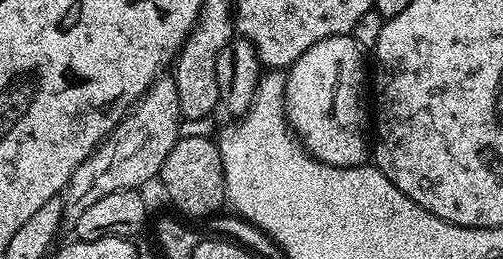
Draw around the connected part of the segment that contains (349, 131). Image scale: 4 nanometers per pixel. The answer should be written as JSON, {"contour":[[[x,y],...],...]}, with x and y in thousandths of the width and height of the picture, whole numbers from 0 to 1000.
{"contour":[[[692,131],[676,139],[660,139],[636,154],[636,170],[620,170],[620,185],[612,185],[612,201],[604,201],[604,216],[596,216],[596,232],[588,232],[573,259],[569,286],[569,463],[577,475],[579,502],[592,521],[610,587],[628,618],[636,618],[644,633],[660,633],[668,649],[700,649],[702,641],[726,641],[740,595],[740,548],[732,529],[732,490],[738,483],[740,456],[732,436],[732,239],[728,270],[728,239],[720,228],[724,208],[722,181],[714,178],[708,151]]]}

